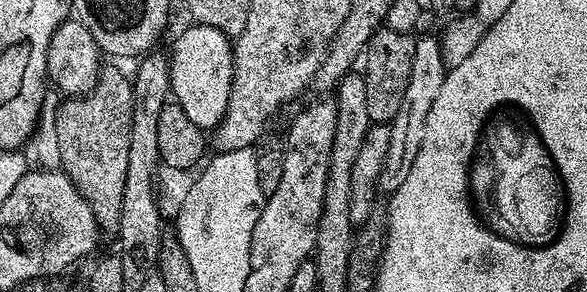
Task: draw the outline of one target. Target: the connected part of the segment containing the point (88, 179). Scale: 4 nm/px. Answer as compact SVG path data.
M103 66L99 79L90 92L81 97L68 97L60 106L57 117L58 144L61 151L60 169L78 187L92 205L94 219L101 230L119 230L122 215L122 191L126 191L126 163L130 155L132 130L133 82L116 67Z

